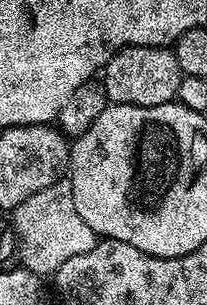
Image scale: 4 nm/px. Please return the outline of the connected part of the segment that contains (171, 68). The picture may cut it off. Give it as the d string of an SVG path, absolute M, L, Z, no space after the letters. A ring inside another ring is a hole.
M122 47L113 52L100 75L110 103L164 105L177 100L182 70L170 47Z

